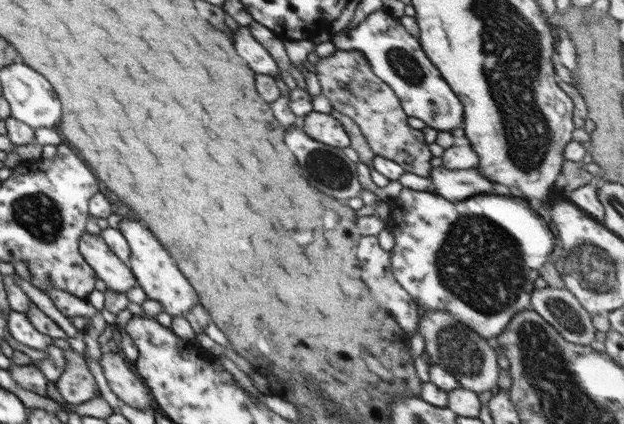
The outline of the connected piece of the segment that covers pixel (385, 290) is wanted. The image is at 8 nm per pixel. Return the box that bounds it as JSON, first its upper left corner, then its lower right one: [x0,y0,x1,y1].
[358,235,422,338]

